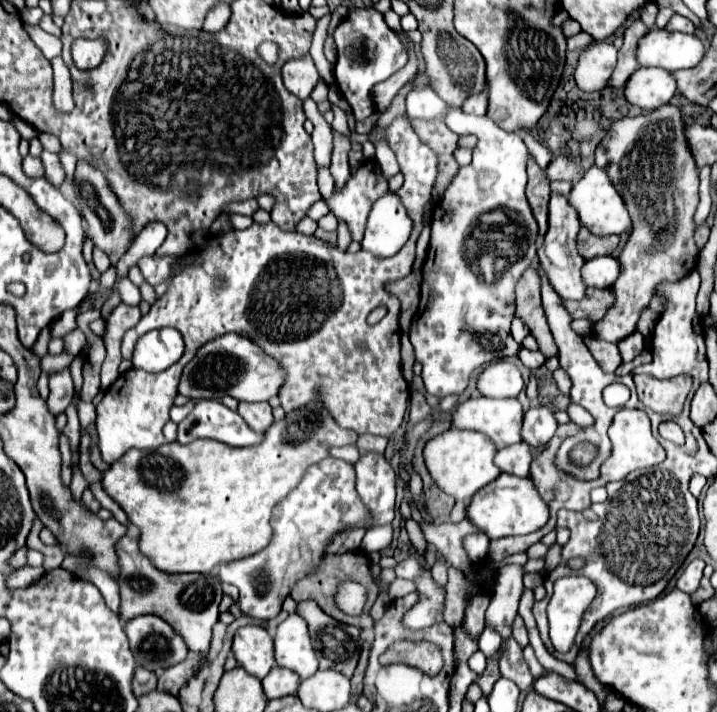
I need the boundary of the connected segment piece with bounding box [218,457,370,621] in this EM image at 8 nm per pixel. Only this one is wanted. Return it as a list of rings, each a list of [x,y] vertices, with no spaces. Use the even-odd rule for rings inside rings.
[[[330,457],[310,467],[302,483],[286,499],[282,499],[278,507],[274,507],[270,523],[274,529],[274,539],[268,547],[250,559],[222,563],[218,567],[220,581],[232,583],[240,589],[238,605],[242,613],[262,621],[276,617],[282,609],[282,579],[286,599],[298,579],[318,569],[318,563],[324,559],[326,543],[338,531],[348,527],[366,527],[370,523],[370,515],[366,515],[366,507],[362,507],[362,501],[354,489],[354,465]],[[264,585],[268,585],[268,589]]]

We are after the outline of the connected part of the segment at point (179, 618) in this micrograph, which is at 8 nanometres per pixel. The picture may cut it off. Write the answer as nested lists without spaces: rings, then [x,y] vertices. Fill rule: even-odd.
[[[124,535],[116,543],[118,553],[118,585],[120,585],[120,617],[122,621],[130,621],[132,617],[150,613],[158,615],[166,623],[172,625],[172,629],[186,641],[188,649],[192,653],[202,655],[202,663],[196,667],[194,675],[200,675],[200,671],[208,669],[210,665],[210,639],[212,639],[212,627],[218,621],[218,605],[222,601],[222,585],[216,577],[208,577],[202,573],[182,573],[172,575],[156,569],[150,559],[140,551],[138,541]]]

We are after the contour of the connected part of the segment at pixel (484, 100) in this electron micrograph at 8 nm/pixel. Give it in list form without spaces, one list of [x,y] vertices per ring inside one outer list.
[[[484,89],[482,93],[470,95],[462,105],[462,111],[472,113],[472,115],[484,115],[486,109],[488,109],[488,89]]]

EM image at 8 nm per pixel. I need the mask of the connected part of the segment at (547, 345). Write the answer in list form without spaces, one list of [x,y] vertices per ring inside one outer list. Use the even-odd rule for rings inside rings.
[[[528,267],[516,283],[516,317],[520,317],[530,329],[532,337],[538,341],[538,347],[546,357],[558,356],[552,333],[544,323],[541,281],[534,267]]]

